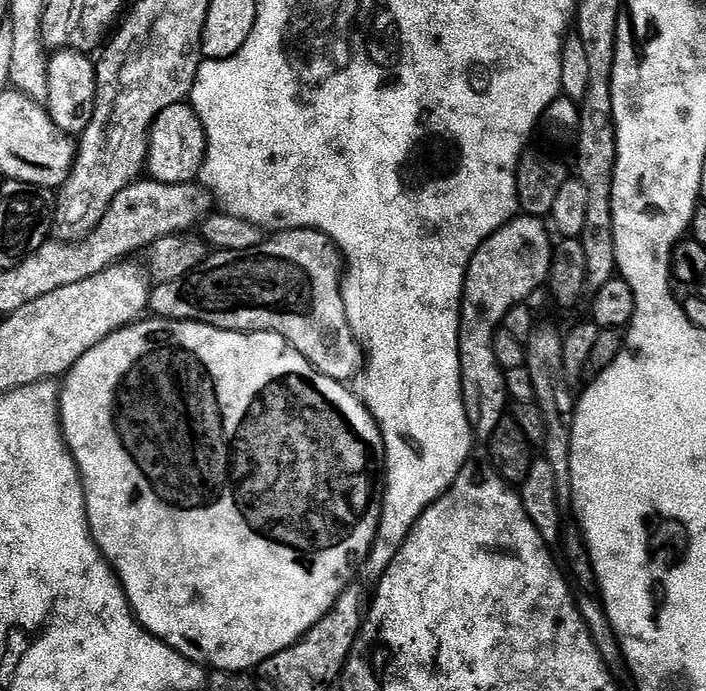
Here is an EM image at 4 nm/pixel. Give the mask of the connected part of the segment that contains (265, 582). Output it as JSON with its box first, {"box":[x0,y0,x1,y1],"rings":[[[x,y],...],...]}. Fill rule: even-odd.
{"box":[58,318,386,672],"rings":[[[141,318],[135,324],[127,324],[125,328],[119,328],[105,336],[63,377],[62,387],[58,392],[60,402],[60,427],[64,434],[64,443],[67,444],[72,457],[76,459],[76,468],[80,471],[80,481],[84,484],[84,501],[86,502],[86,514],[88,525],[92,531],[92,538],[96,541],[97,549],[105,560],[112,565],[116,579],[124,587],[124,593],[128,595],[128,604],[132,607],[132,613],[140,621],[140,625],[147,630],[149,636],[168,644],[178,655],[192,661],[193,665],[208,668],[221,668],[224,672],[244,672],[247,668],[259,669],[265,660],[269,660],[274,654],[294,646],[308,631],[314,627],[321,618],[329,615],[332,607],[340,600],[348,579],[356,567],[363,565],[368,559],[368,552],[372,549],[372,543],[376,541],[376,532],[380,528],[380,513],[384,503],[382,481],[386,475],[384,467],[384,439],[380,433],[380,427],[368,412],[368,407],[360,403],[355,391],[348,392],[341,381],[332,376],[320,372],[298,350],[289,346],[288,341],[280,337],[277,332],[234,332],[227,326],[215,328],[215,323],[201,322],[198,320],[170,320],[167,318]]]}

